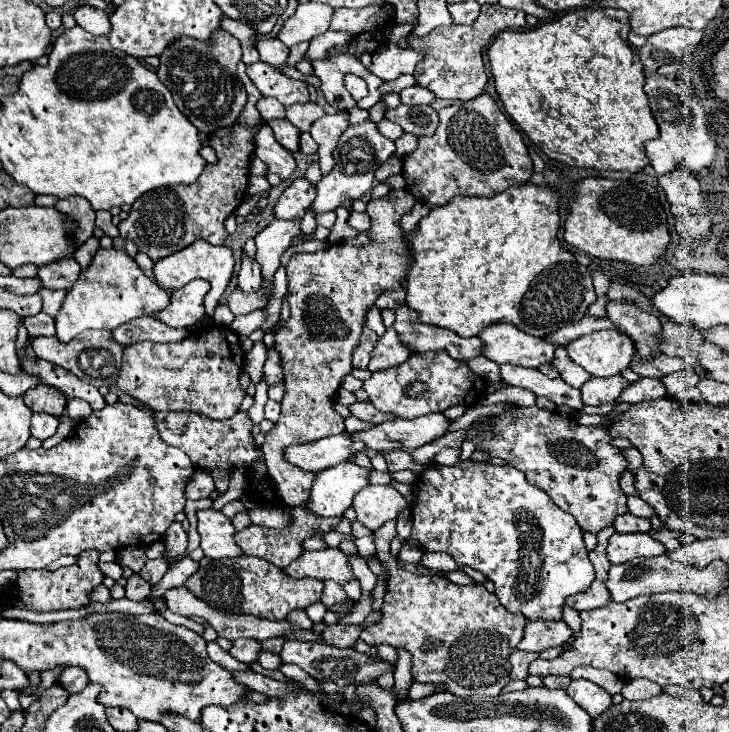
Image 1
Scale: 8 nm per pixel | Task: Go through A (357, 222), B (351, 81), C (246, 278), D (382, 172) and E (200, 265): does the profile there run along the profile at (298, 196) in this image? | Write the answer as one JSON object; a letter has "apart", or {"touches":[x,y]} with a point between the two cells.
{"A":"apart","B":"apart","C":"apart","D":"apart","E":"apart"}

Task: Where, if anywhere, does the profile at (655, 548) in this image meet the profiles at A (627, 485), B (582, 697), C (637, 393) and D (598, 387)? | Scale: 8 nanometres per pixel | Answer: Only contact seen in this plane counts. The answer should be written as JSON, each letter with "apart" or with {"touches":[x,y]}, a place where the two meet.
{"A":"apart","B":"apart","C":"apart","D":"apart"}

